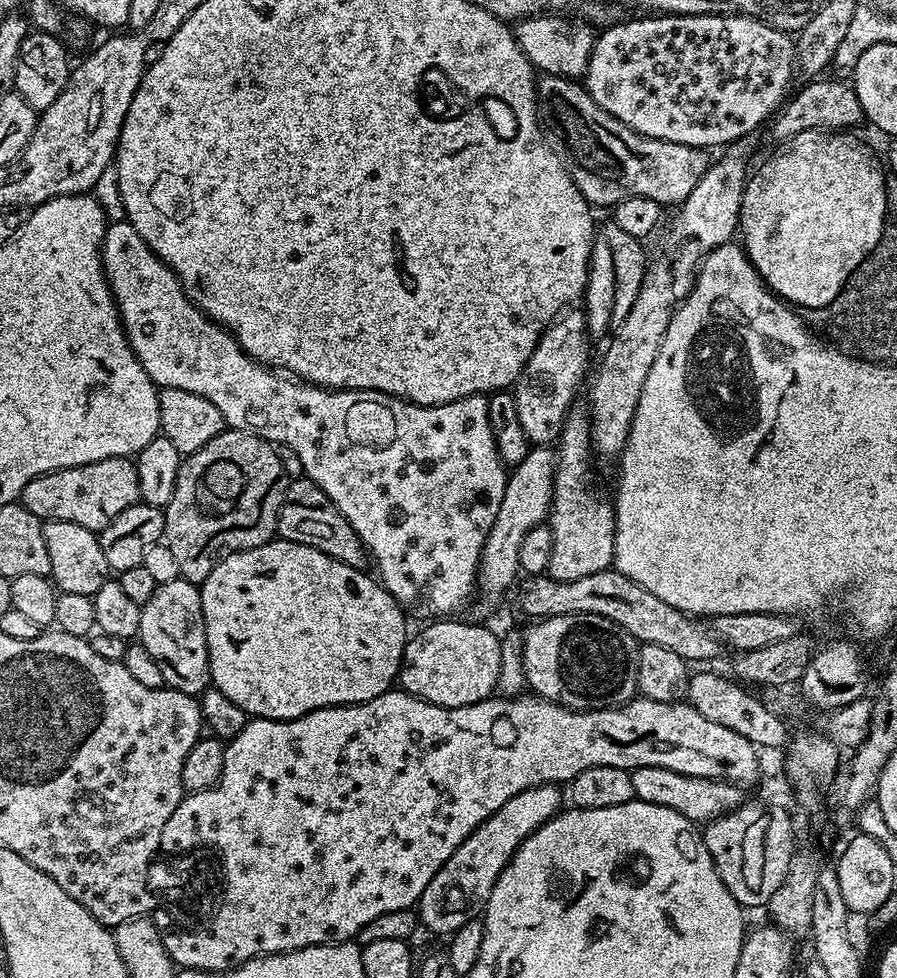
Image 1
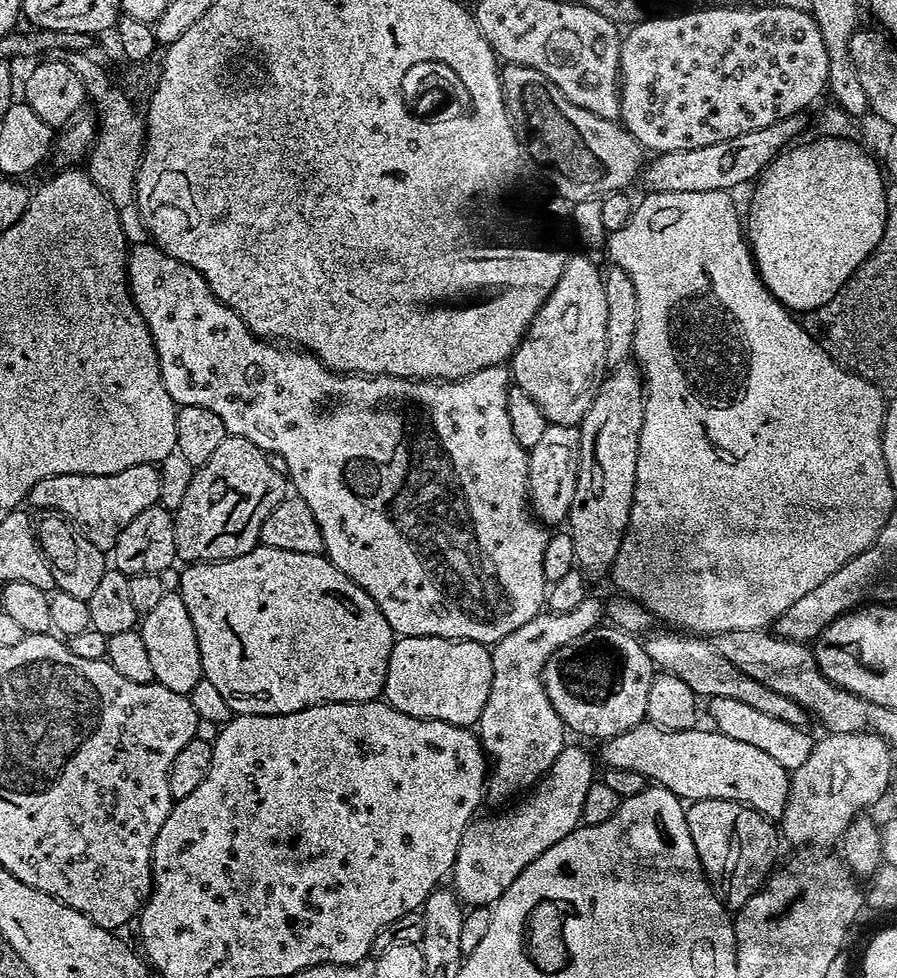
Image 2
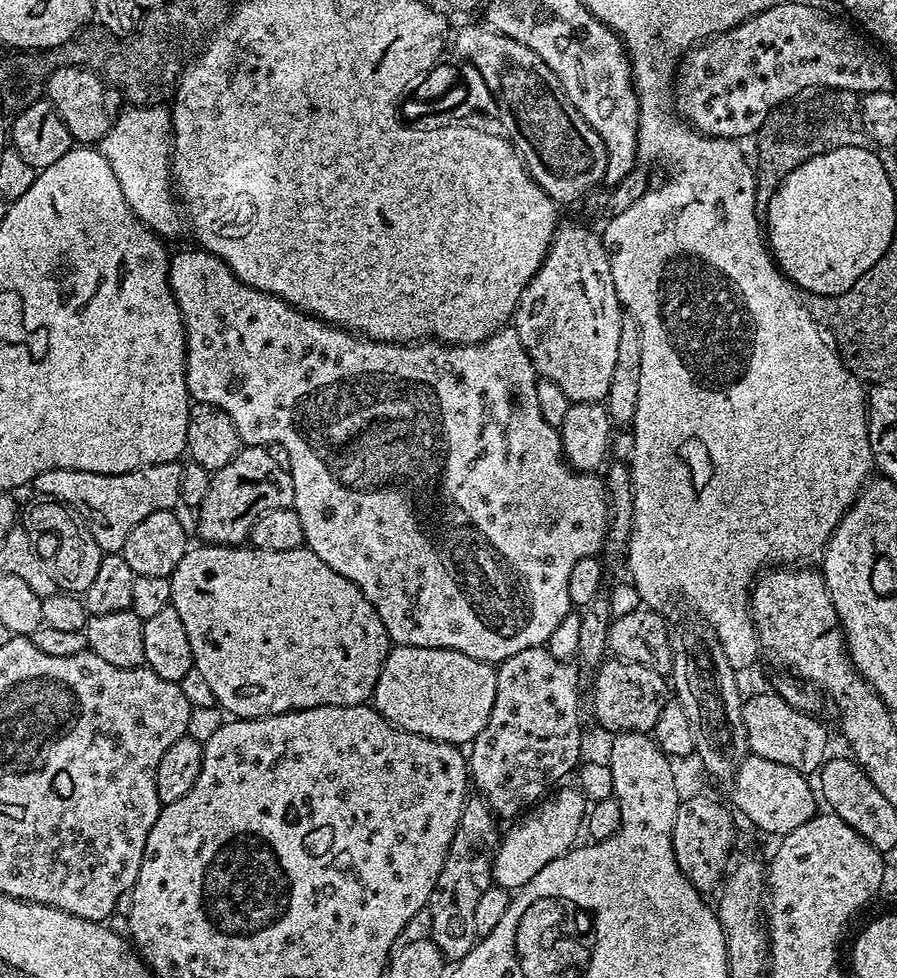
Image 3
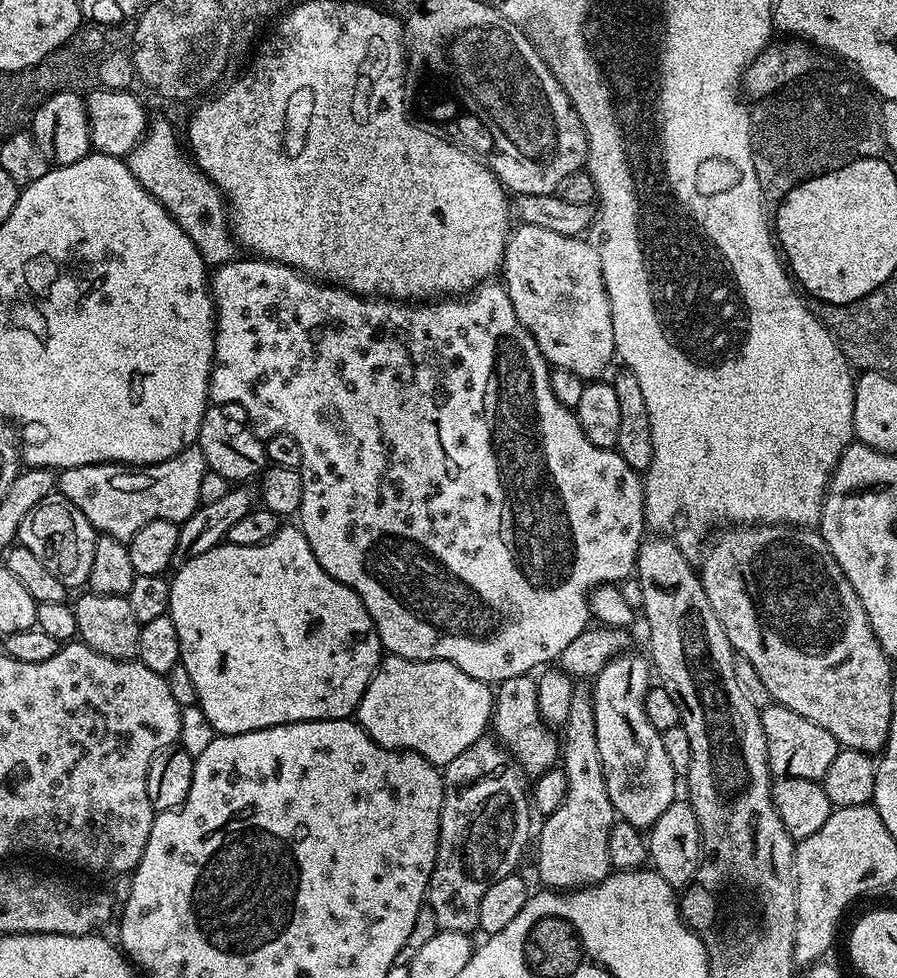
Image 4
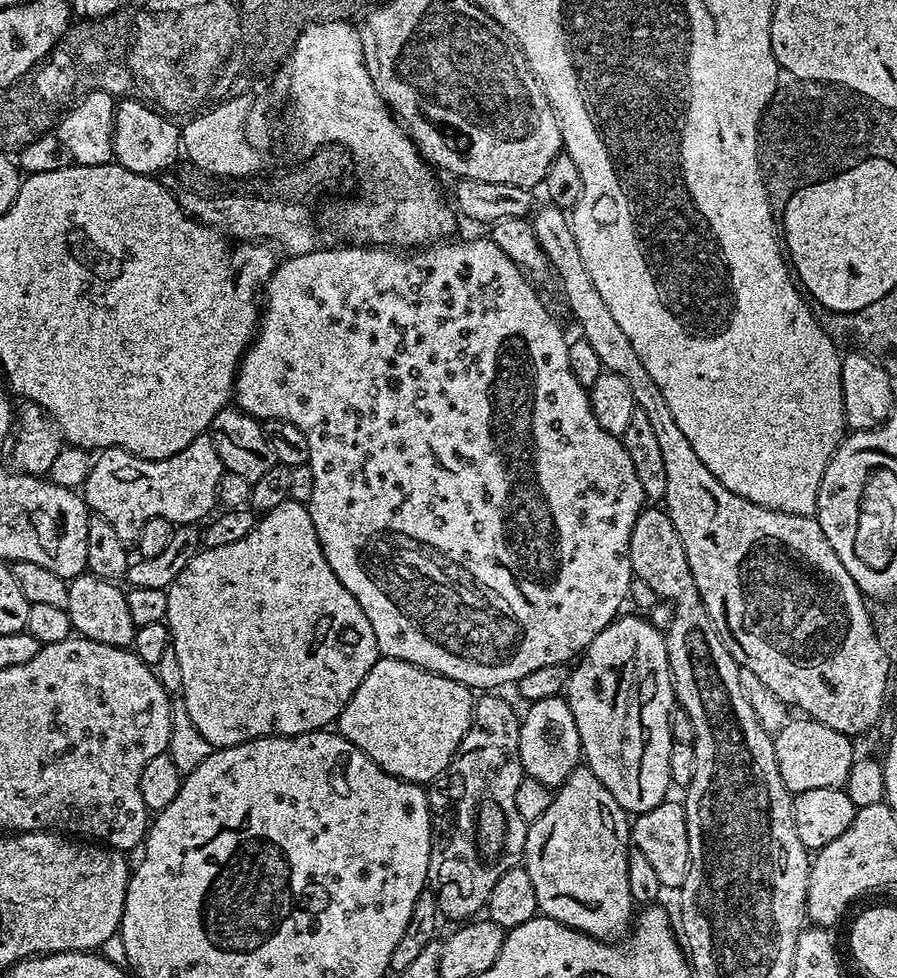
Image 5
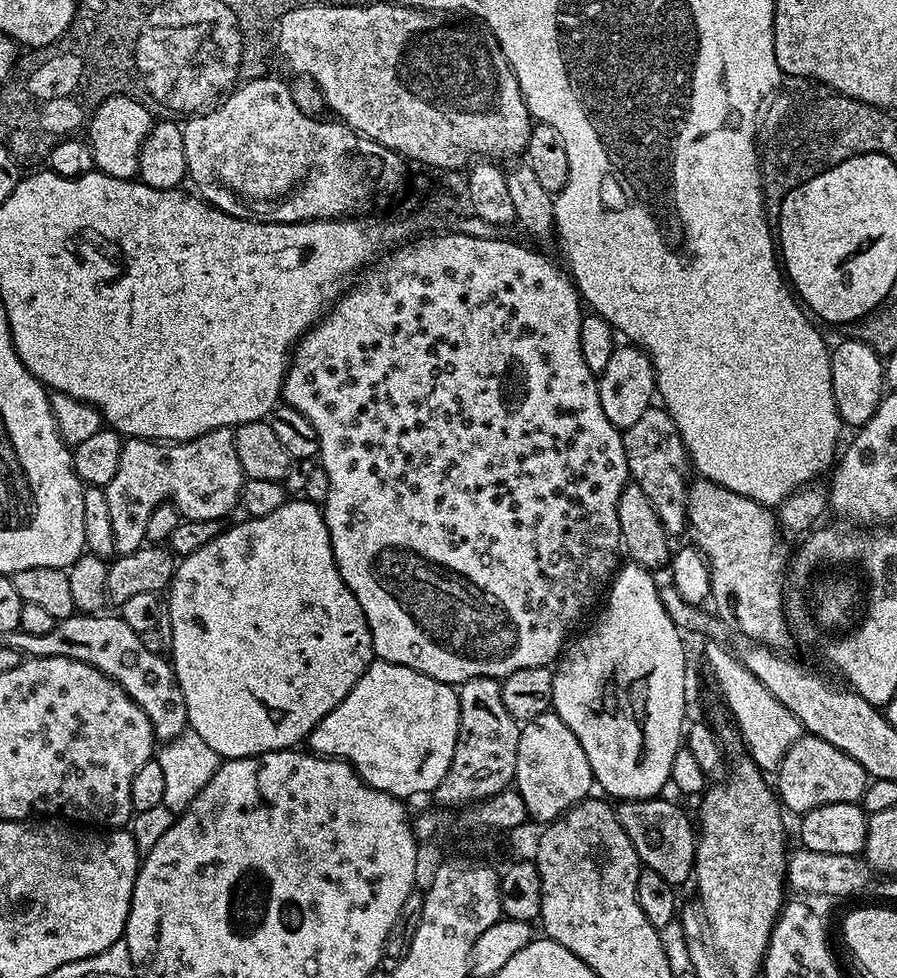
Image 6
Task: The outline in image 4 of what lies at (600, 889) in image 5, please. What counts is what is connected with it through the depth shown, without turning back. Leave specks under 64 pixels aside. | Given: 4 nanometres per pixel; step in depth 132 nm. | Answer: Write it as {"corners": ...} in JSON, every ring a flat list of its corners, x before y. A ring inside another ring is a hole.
{"corners":[[584,682,577,683,570,694,570,711,562,726,562,767,568,789,562,804,543,817,541,828,539,825,534,840,536,872,544,883,541,885,549,889,579,890,595,886,610,875,610,830,618,819,618,809,606,786,602,754,598,754,592,689]]}

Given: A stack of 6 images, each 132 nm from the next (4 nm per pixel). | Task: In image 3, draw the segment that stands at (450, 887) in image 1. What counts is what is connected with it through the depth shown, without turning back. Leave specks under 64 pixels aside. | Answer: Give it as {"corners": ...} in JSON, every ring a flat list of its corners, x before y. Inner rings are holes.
{"corners":[[579,787,555,789,553,800,544,798,527,814,521,815,513,828,501,835,496,846,496,857,492,859,492,878,499,887,519,890,554,858,565,856,582,836,586,824,586,799]]}

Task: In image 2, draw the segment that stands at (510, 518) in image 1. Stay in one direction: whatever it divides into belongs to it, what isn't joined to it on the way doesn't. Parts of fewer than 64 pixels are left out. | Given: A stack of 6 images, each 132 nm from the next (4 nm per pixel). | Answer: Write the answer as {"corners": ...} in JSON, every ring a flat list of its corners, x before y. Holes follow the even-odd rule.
{"corners":[[549,424,546,434,542,434,542,438,530,450,528,458,530,500,535,511,549,525,556,524,559,520,560,523,567,521,568,511,574,502,574,490,578,486,581,454,580,429,574,424,568,426]]}

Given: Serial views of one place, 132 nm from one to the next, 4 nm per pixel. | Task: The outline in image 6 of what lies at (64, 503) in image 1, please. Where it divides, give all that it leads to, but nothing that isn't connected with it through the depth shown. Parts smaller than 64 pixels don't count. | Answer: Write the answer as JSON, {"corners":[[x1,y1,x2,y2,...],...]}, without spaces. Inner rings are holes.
{"corners":[[215,428,206,434,202,434,193,440,181,440,179,442,157,442,154,440,138,440,135,438,128,438,124,440,122,446,122,458,118,458,118,471,114,474,114,478,110,478,110,482,103,488,106,494,106,503,110,510,110,522,114,530,114,546,117,553,124,556,133,554,139,548,145,546,144,531,146,530,146,521,150,519,150,514,154,514,154,510,160,504,171,503,180,511,181,517,186,520,218,520,223,521,224,515,233,507,234,509,240,503,240,491,245,482,244,471,242,470,242,462,238,462,238,450,234,450,234,432,232,428]]}

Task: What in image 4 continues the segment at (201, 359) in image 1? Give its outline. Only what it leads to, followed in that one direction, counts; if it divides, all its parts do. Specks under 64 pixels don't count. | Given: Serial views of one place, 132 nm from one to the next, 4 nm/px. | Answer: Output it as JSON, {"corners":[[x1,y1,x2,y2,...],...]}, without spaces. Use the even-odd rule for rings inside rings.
{"corners":[[237,258,228,264,215,265,210,276,212,304,216,307,216,341,214,342,212,373,208,379,208,399,216,406,237,404,245,412,243,415,255,436,267,438,274,434,290,434,290,438,298,442,298,447,302,449,302,462,298,469,302,478,302,502,298,513,298,527,303,532,306,542,310,542,310,550,314,550,314,558,318,558,322,570,326,570,326,574,330,574,338,582,350,586,350,590,354,590,358,598,362,598,372,619,372,626,380,639,381,649,385,653,401,656,407,660,445,660,466,670,470,678,478,678,483,684,489,686,499,685,501,681,515,676,527,676,559,661,562,650,566,650,566,646,570,646,570,642,574,642,574,638,578,638,578,634,582,634,584,629,589,627,588,593,598,584,615,584,635,573,640,545,646,536,644,485,641,473,634,471,622,459,619,452,594,446,594,442,586,438,575,411,562,406,562,402,554,398,554,390,550,390,548,377,550,365,544,359,542,350,538,350,538,342,534,342,534,338,525,330,522,322,518,322,518,314,514,314,514,302,510,302,507,288,500,282,485,282,476,285,471,292,459,298,440,298,435,302,420,303,397,302,391,298,369,298,360,295,359,292,350,292,347,288,338,288,335,284,313,280,312,277,305,276,296,268,273,260,247,259]]}

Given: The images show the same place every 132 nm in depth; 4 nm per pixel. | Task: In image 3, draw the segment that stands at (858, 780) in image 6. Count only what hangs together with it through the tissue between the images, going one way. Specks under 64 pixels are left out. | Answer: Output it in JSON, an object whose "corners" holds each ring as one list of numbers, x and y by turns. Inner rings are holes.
{"corners":[[775,690,754,693,742,703,742,722,749,753,770,758,770,762,782,762,782,766,790,766,805,774,815,773,829,755,828,732,816,718,815,715,790,706]]}

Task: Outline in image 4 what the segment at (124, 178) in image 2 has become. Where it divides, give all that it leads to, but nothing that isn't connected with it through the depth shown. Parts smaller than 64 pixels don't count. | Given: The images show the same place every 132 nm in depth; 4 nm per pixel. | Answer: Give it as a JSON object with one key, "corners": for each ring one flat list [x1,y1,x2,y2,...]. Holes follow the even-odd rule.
{"corners":[[164,118,153,119,144,137,137,142,134,150,128,153,128,169,130,174,134,174,134,178,138,178,140,185,167,210,170,218,174,218,174,222,182,226,186,238,194,242,205,264,228,264,237,259,238,245,228,223,226,201,216,189,213,180,209,180,190,159,182,143,181,133,179,136,176,132,179,132,177,125]]}

